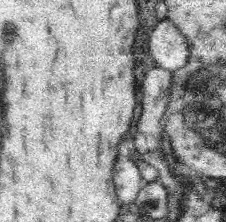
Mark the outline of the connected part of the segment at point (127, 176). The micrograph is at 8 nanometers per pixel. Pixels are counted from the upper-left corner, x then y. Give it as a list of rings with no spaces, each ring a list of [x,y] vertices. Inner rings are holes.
[[[123,151],[117,160],[113,175],[117,195],[124,206],[130,202],[135,203],[145,182],[140,177],[140,169],[135,159]]]

